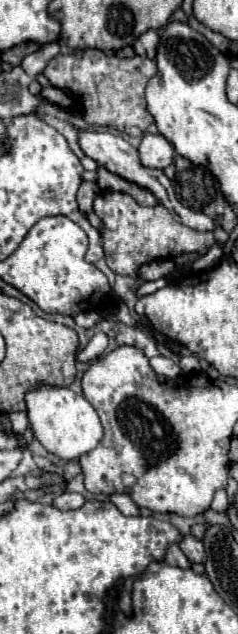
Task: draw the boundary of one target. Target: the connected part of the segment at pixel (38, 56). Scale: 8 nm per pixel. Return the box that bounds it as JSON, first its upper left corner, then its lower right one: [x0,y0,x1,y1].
[22,42,60,76]

